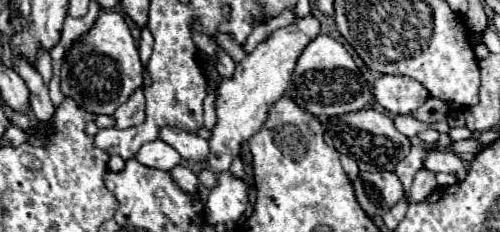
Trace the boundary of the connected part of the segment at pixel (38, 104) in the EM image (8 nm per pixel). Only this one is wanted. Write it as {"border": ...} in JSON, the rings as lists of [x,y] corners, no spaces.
{"border":[[[22,58],[16,60],[16,72],[22,76],[22,80],[26,82],[28,90],[30,90],[30,104],[32,104],[32,112],[36,114],[36,118],[40,122],[48,122],[50,116],[54,114],[54,106],[48,98],[48,88],[42,82],[42,76]]]}

